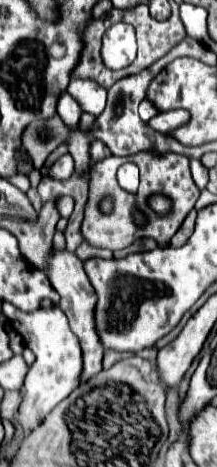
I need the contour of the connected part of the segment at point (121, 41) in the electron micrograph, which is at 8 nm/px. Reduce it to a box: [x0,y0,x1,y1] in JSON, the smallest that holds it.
[101,23,137,69]

